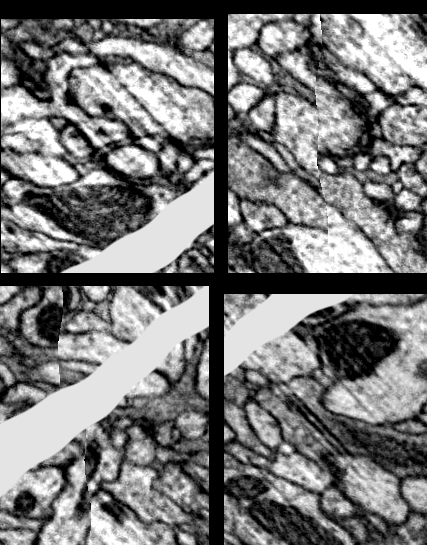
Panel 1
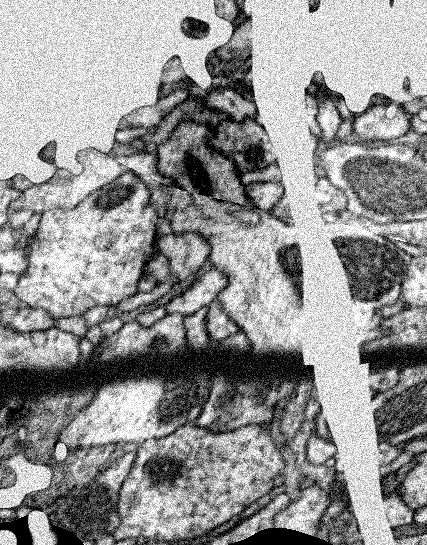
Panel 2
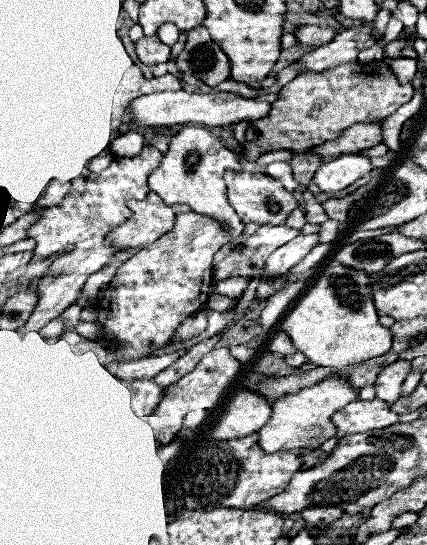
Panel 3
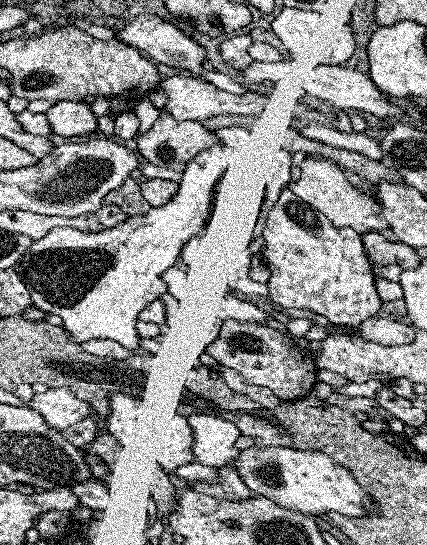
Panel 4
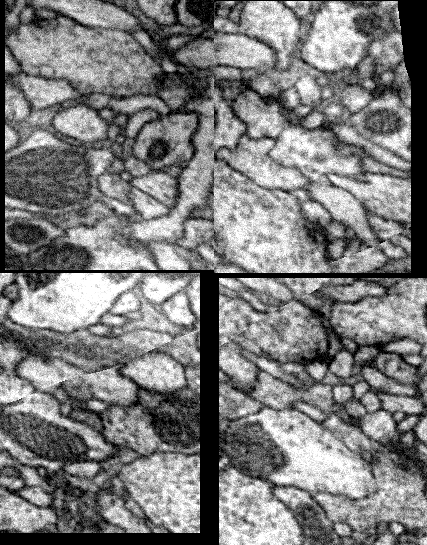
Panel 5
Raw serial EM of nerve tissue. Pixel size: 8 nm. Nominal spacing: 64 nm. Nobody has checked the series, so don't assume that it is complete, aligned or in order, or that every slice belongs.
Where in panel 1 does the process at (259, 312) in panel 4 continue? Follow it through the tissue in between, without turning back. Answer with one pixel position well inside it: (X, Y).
(247, 61)

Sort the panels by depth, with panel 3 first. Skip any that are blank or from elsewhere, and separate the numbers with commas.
3, 5, 1, 2, 4

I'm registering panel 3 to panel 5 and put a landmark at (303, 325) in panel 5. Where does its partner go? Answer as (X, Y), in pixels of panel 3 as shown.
(180, 398)

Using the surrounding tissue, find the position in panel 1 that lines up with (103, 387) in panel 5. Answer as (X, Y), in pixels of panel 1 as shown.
(372, 495)

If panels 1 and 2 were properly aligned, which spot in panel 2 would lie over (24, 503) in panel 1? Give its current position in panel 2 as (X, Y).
(258, 158)

